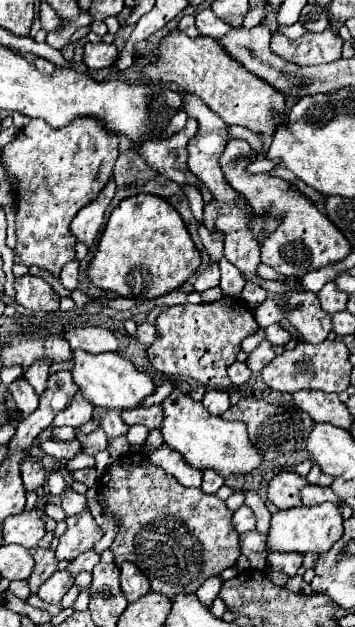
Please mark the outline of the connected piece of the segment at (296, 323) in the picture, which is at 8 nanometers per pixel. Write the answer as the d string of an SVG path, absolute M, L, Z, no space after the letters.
M310 291L292 293L286 297L290 311L286 313L292 327L306 343L320 343L332 331L332 317L320 309L318 297Z

